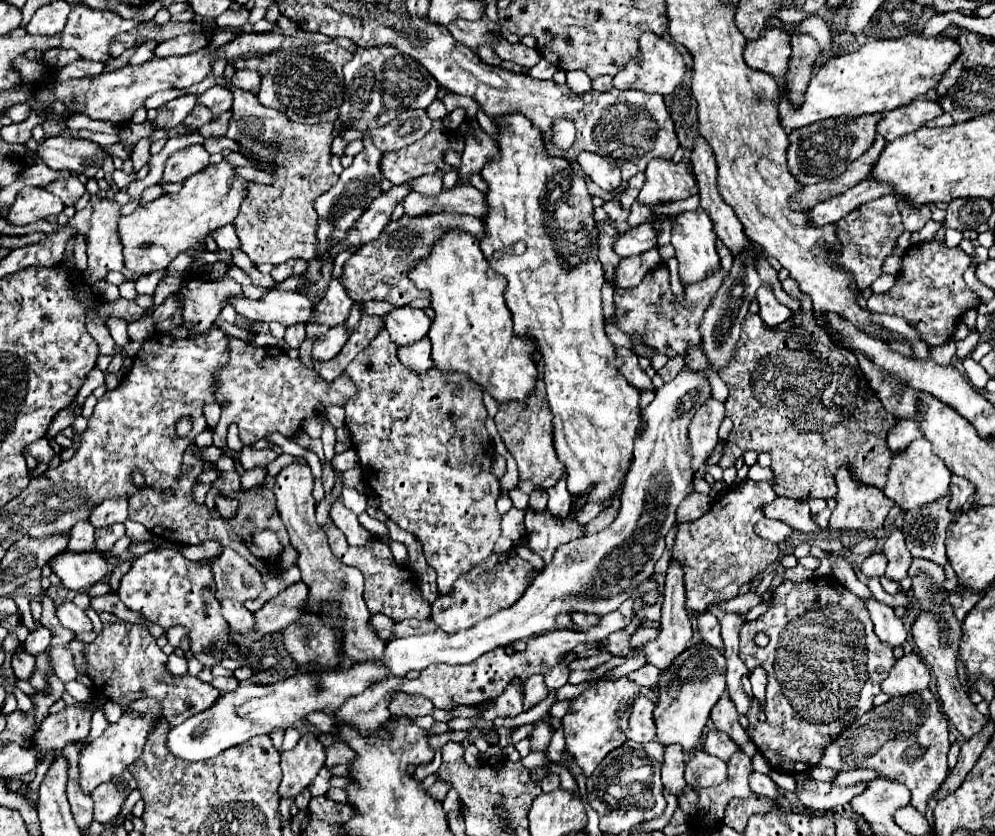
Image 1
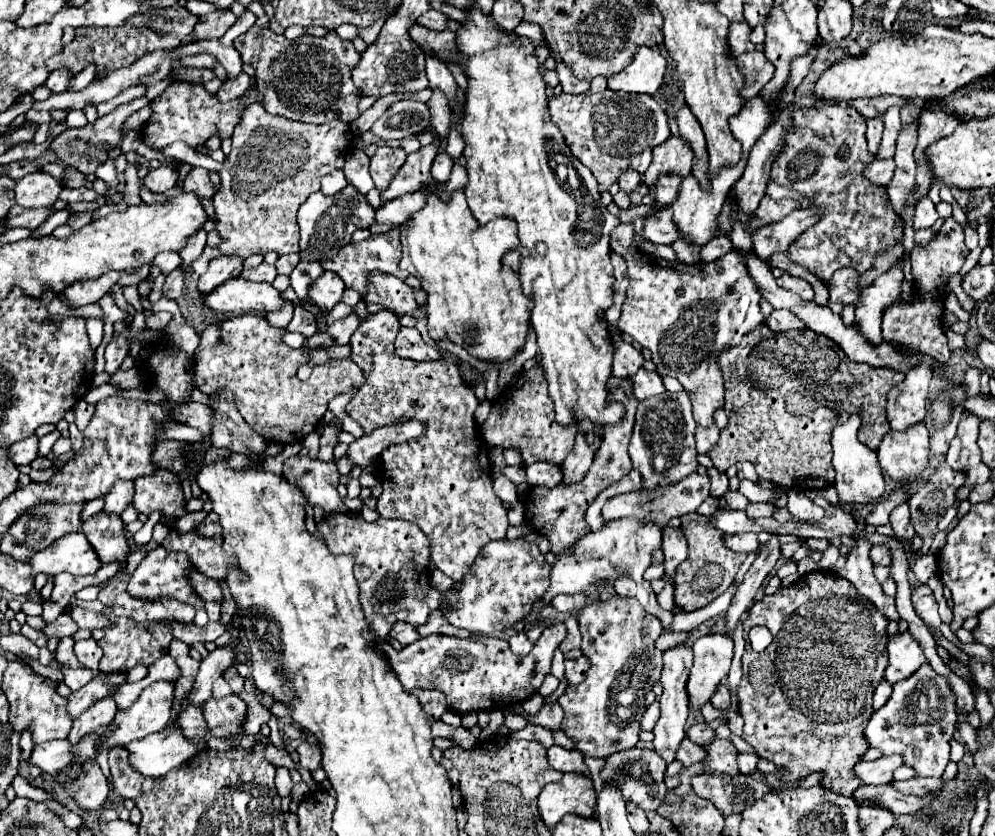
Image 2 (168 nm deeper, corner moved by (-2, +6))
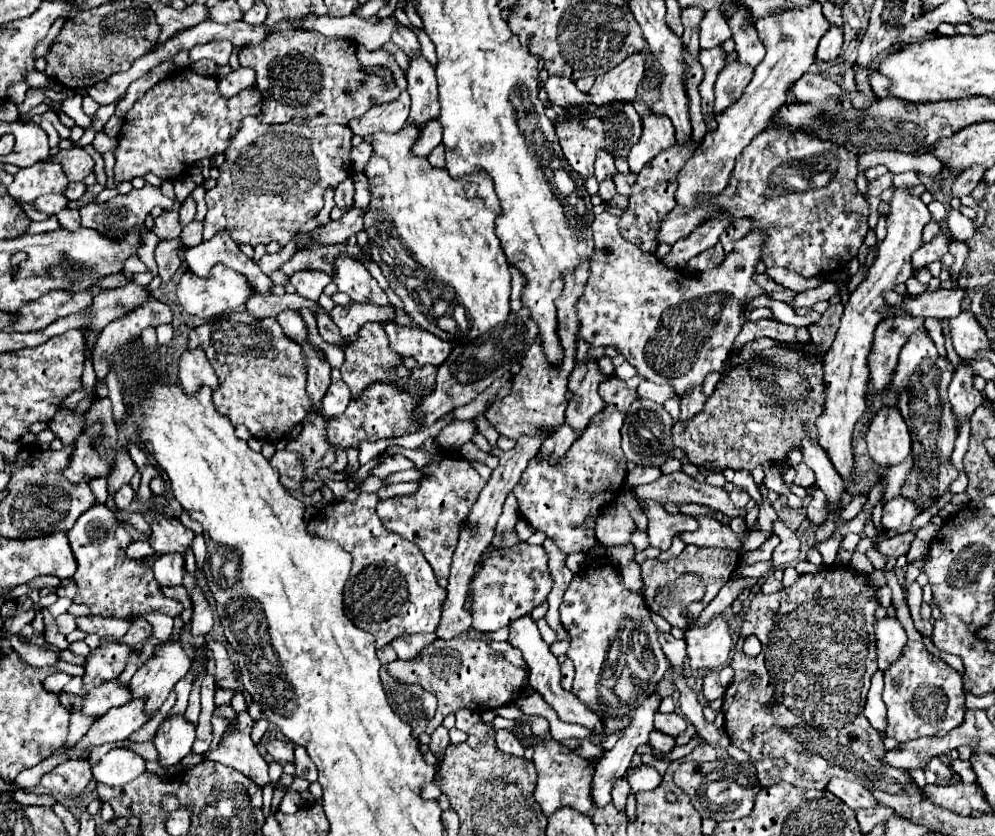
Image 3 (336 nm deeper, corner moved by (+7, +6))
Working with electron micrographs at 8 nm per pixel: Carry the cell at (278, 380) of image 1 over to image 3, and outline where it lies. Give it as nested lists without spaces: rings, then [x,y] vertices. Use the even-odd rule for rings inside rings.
[[[230,312],[218,320],[206,322],[194,328],[188,336],[188,346],[200,346],[212,368],[218,376],[218,388],[214,390],[214,406],[220,414],[226,414],[234,426],[244,424],[254,438],[278,442],[288,436],[290,428],[300,424],[308,410],[310,402],[306,396],[306,364],[302,348],[296,346],[282,330],[274,318],[254,318],[248,312]]]

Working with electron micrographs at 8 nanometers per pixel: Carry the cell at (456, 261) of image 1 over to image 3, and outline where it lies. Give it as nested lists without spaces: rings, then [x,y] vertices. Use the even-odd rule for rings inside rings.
[[[406,122],[406,126],[396,134],[372,134],[374,152],[364,168],[364,176],[368,178],[372,194],[366,208],[368,212],[364,214],[364,232],[370,236],[368,244],[372,258],[382,268],[382,274],[388,280],[390,288],[396,292],[396,296],[402,298],[404,310],[408,312],[412,322],[424,326],[424,330],[434,332],[442,340],[452,340],[452,334],[446,334],[436,326],[436,312],[432,308],[426,308],[424,292],[436,292],[438,304],[448,304],[448,296],[456,296],[456,304],[466,304],[470,320],[468,336],[478,338],[484,330],[490,330],[504,322],[510,312],[510,272],[494,230],[494,220],[500,212],[500,204],[494,194],[492,180],[484,172],[452,178],[444,168],[434,168],[426,158],[414,156],[412,146],[418,140],[420,130],[420,126]]]

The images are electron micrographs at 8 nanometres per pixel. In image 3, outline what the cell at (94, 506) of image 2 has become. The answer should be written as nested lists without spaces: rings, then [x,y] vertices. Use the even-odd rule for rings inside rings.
[[[94,478],[90,482],[92,492],[96,494],[96,504],[104,504],[108,498],[108,484],[106,482],[108,482],[108,478]]]

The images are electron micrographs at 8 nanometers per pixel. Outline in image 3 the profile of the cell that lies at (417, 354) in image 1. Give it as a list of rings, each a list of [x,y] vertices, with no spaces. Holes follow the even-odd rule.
[[[388,322],[384,330],[390,338],[392,350],[396,350],[402,356],[412,356],[420,364],[432,364],[438,368],[440,362],[444,362],[452,352],[450,342],[440,340],[438,336],[422,330],[416,324],[402,326],[398,322]]]

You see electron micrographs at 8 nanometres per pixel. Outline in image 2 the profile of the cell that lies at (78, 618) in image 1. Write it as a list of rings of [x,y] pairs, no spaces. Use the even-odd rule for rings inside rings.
[[[71,606],[71,608],[65,610],[65,614],[69,614],[79,628],[93,630],[93,628],[105,628],[105,626],[109,626],[109,620],[101,612],[87,610],[87,608],[81,608],[81,606]]]

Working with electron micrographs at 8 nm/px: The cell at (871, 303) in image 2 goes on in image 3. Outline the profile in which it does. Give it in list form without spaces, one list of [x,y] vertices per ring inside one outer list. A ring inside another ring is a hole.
[[[900,186],[894,190],[894,198],[890,202],[892,206],[892,212],[890,216],[886,218],[886,238],[882,240],[882,244],[878,246],[878,258],[876,262],[870,266],[870,272],[866,276],[866,280],[850,294],[848,302],[844,304],[844,314],[842,314],[842,322],[840,322],[840,328],[836,332],[836,338],[830,346],[830,350],[826,352],[824,356],[824,386],[826,386],[826,402],[824,402],[824,412],[818,416],[816,420],[816,428],[818,428],[818,442],[820,446],[828,452],[834,468],[842,474],[844,480],[852,480],[852,466],[854,466],[854,460],[852,460],[852,430],[854,430],[854,424],[856,420],[864,414],[866,410],[866,394],[864,390],[868,388],[868,354],[870,354],[870,348],[872,348],[872,336],[874,336],[874,330],[878,326],[878,322],[882,320],[880,318],[880,306],[886,306],[884,302],[884,292],[888,290],[894,290],[896,284],[900,282],[906,282],[910,276],[914,276],[914,268],[912,268],[912,262],[910,262],[910,256],[922,246],[922,230],[924,226],[932,220],[930,218],[930,212],[926,208],[926,204],[910,194],[910,188],[908,186]]]

